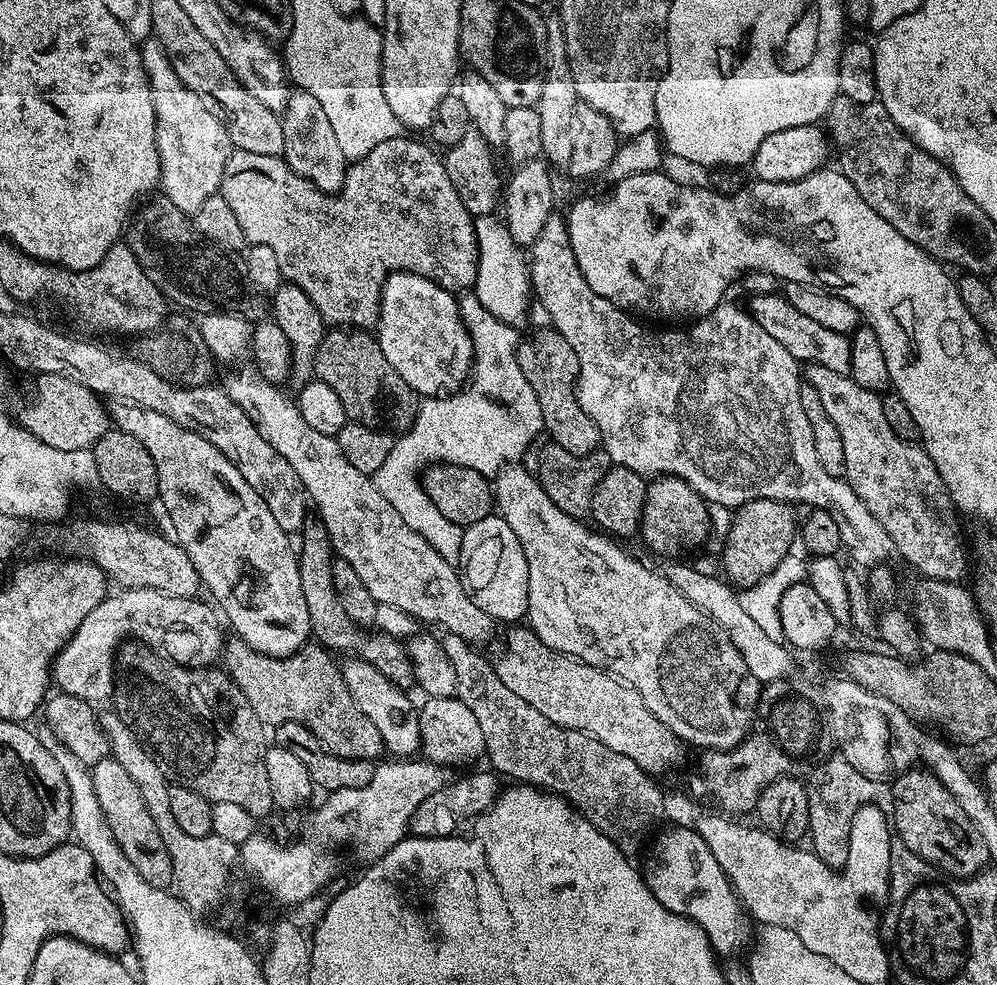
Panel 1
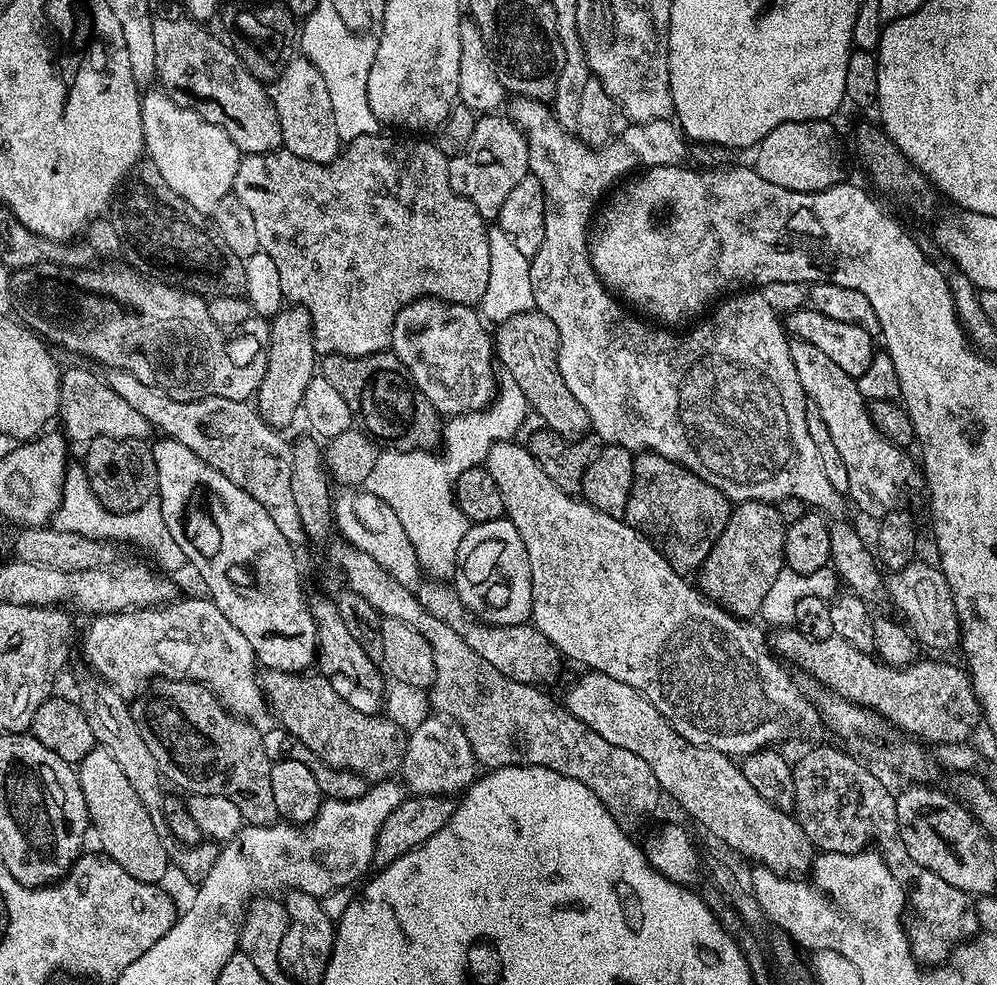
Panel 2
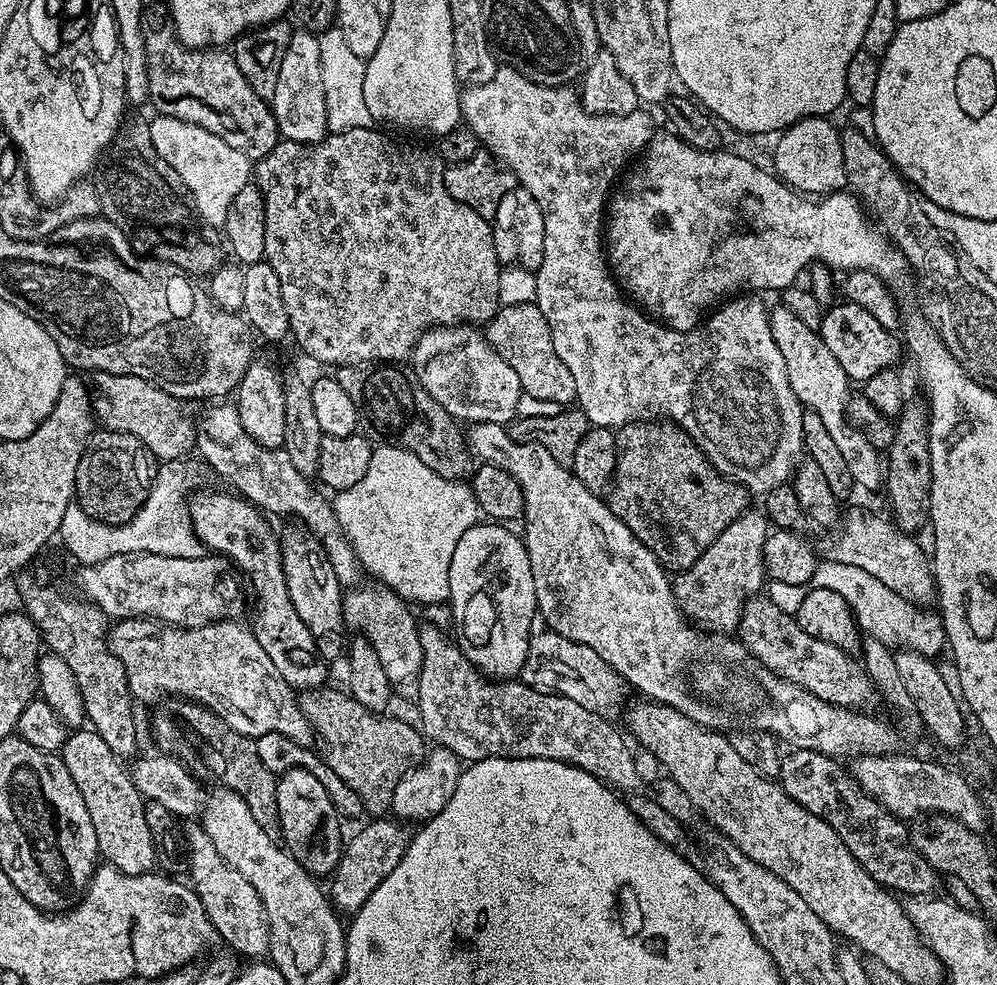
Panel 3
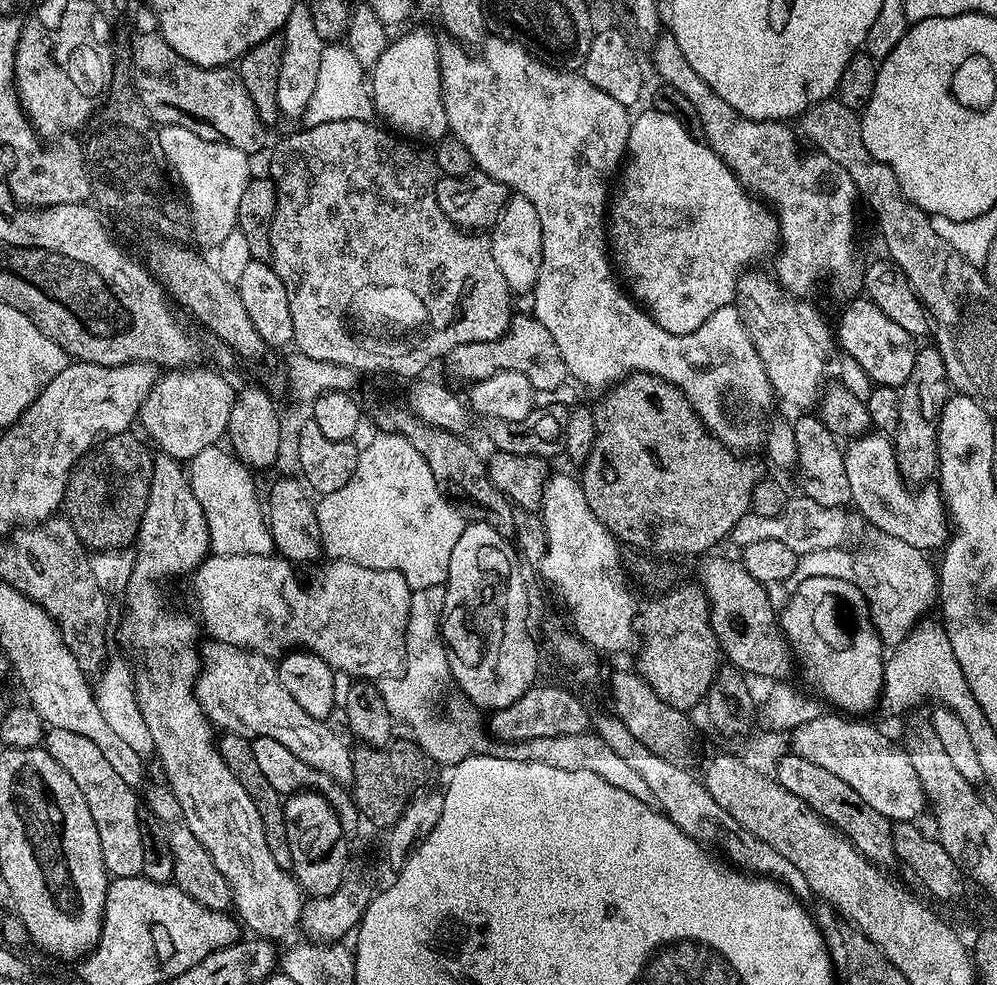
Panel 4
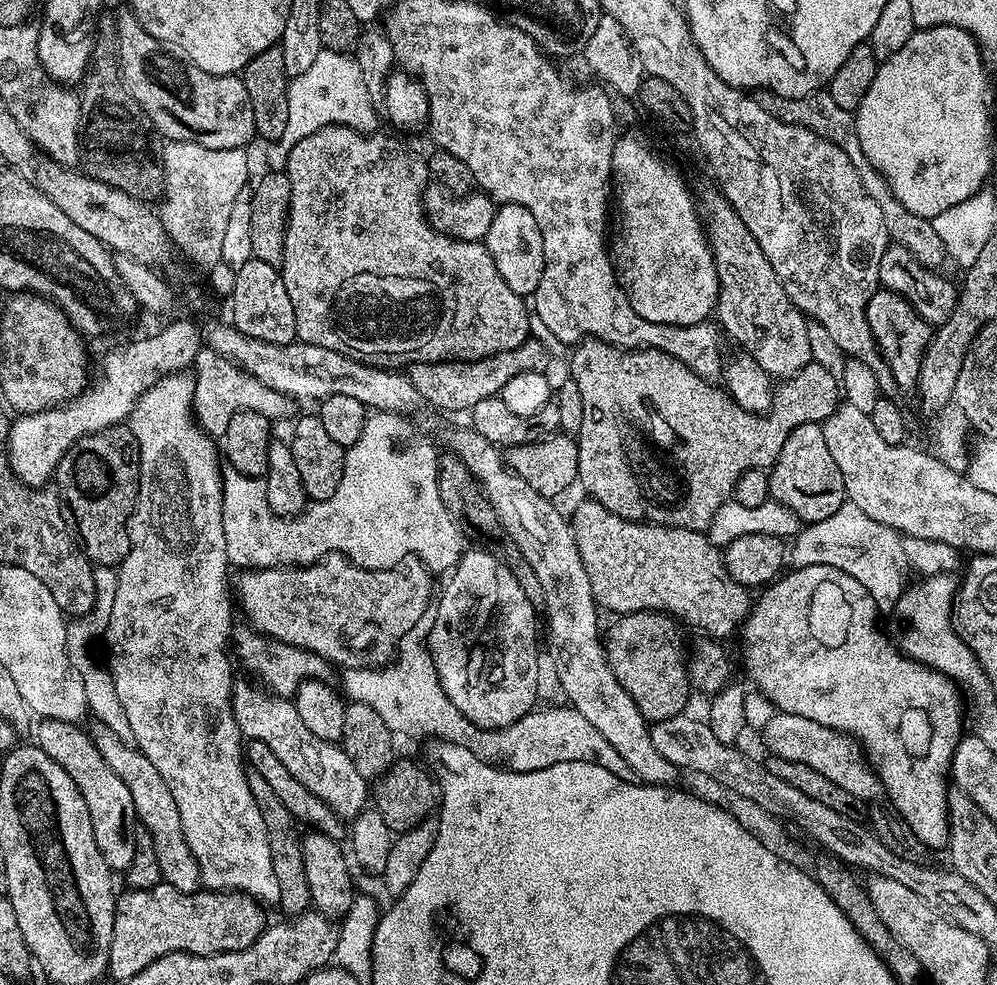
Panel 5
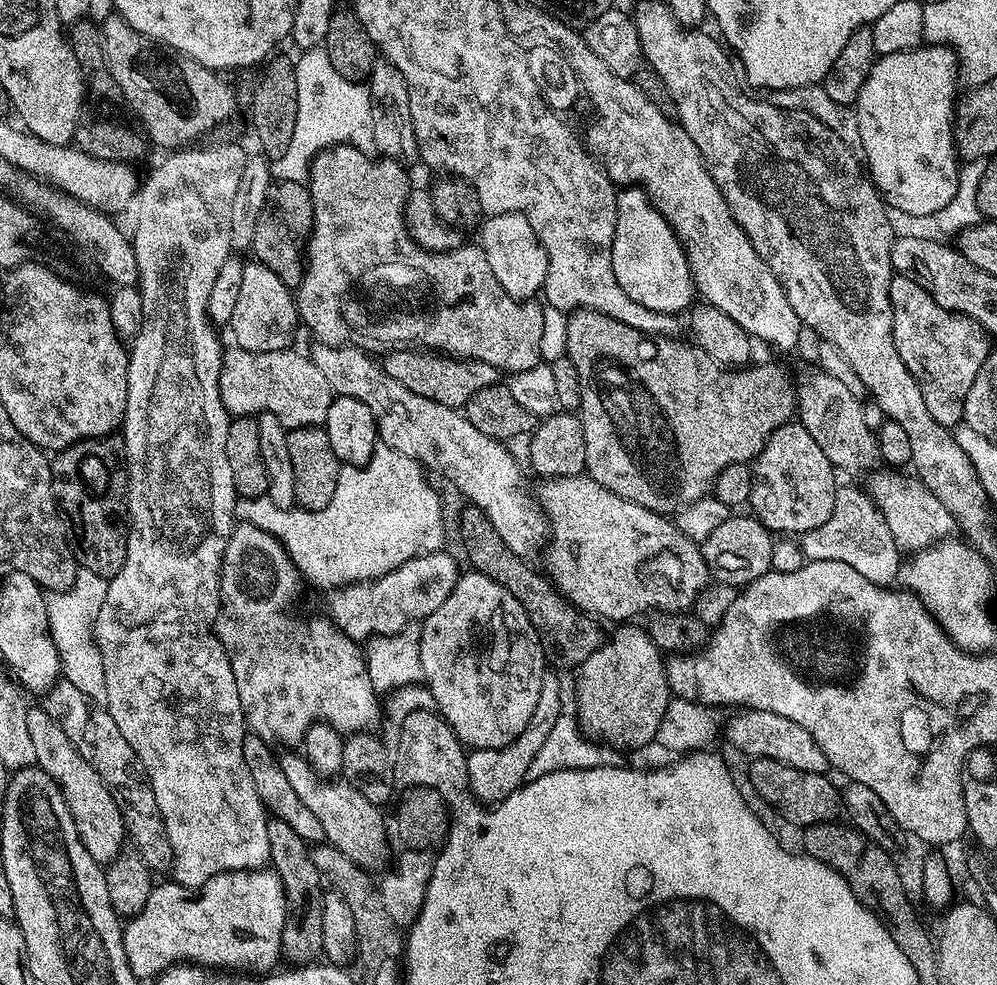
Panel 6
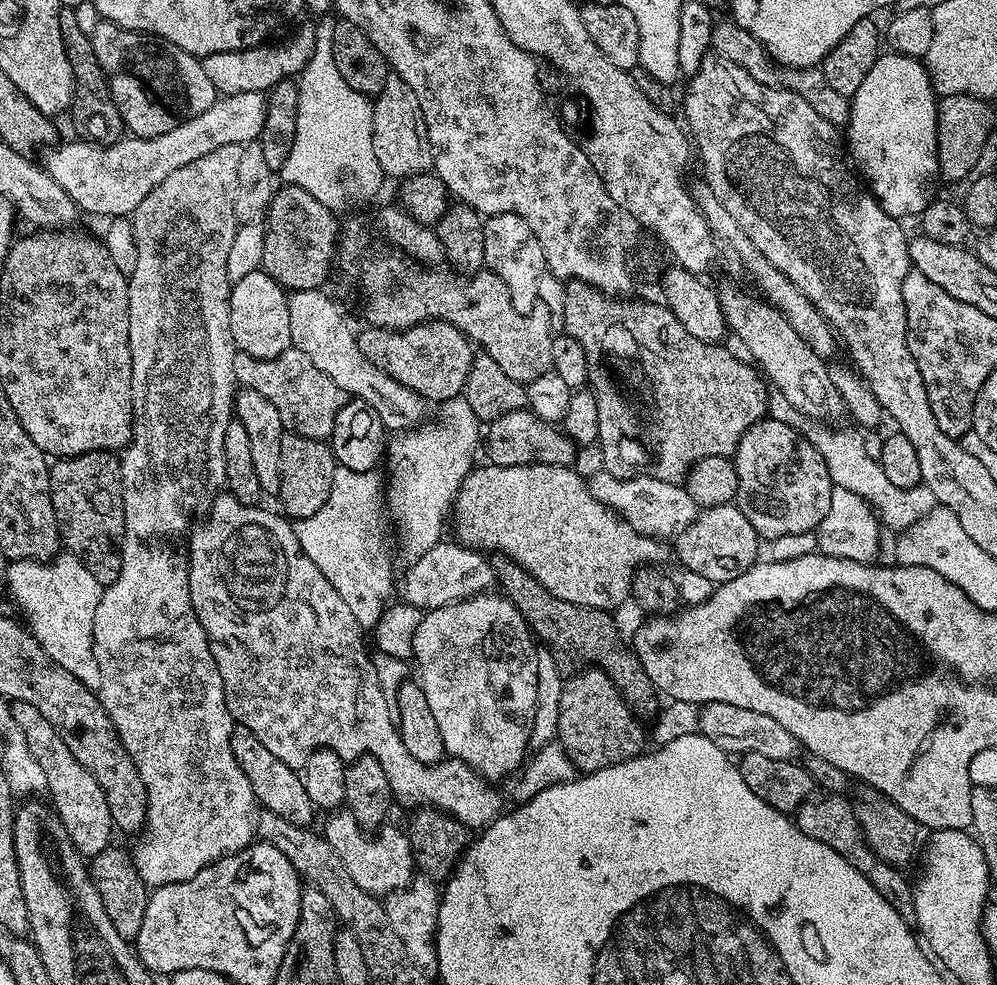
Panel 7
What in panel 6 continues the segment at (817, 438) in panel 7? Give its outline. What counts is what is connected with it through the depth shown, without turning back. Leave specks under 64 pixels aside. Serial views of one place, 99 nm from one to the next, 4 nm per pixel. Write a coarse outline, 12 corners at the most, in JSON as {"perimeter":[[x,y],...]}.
{"perimeter":[[873,471],[866,491],[901,553],[957,531],[919,479]]}

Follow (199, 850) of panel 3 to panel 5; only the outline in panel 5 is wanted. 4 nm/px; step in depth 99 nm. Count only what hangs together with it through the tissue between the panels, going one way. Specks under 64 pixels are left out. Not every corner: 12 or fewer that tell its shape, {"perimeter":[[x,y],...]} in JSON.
{"perimeter":[[93,723],[106,766],[126,782],[136,819],[154,840],[163,883],[199,892],[178,802],[125,737]]}

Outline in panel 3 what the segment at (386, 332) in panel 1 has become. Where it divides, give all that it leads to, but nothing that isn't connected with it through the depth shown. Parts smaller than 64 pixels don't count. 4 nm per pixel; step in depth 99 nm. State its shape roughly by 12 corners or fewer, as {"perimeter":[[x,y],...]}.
{"perimeter":[[470,324],[421,333],[410,364],[458,422],[508,426],[518,374]]}

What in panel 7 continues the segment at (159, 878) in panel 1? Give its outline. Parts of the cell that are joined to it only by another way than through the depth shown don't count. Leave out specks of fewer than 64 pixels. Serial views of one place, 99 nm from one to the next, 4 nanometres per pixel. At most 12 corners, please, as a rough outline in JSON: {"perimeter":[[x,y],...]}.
{"perimeter":[[11,701],[55,819],[81,857],[113,843],[94,774],[30,702]]}

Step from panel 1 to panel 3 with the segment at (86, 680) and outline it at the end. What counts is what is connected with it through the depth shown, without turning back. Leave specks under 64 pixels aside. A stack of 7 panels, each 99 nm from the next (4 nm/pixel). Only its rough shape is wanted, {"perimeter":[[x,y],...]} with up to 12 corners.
{"perimeter":[[116,620],[133,701],[204,704],[253,738],[311,745],[251,627]]}

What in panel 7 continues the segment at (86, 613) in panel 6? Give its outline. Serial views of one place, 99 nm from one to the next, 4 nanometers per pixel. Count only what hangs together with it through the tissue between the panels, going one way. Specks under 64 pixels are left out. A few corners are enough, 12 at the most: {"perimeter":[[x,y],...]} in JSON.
{"perimeter":[[71,554],[13,560],[8,588],[33,638],[99,689],[98,578]]}

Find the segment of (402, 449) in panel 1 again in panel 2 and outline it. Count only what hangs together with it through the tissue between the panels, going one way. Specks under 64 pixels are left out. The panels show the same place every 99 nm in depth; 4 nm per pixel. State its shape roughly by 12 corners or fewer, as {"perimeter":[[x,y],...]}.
{"perimeter":[[504,374],[482,412],[451,417],[444,456],[381,451],[382,498],[437,582],[455,577],[470,521],[456,479],[530,416]]}

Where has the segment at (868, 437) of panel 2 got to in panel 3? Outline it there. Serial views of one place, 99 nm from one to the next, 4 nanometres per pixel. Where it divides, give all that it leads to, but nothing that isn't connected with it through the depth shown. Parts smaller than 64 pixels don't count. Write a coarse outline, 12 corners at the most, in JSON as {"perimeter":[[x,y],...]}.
{"perimeter":[[768,314],[790,387],[834,438],[857,489],[882,484],[882,456],[848,422],[850,381],[819,331]]}

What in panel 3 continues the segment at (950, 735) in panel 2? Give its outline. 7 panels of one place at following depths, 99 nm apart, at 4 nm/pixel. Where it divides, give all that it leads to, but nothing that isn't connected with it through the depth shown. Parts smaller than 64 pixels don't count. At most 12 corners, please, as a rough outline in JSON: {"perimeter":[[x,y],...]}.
{"perimeter":[[749,596],[738,638],[778,678],[836,708],[863,709],[855,655]]}

